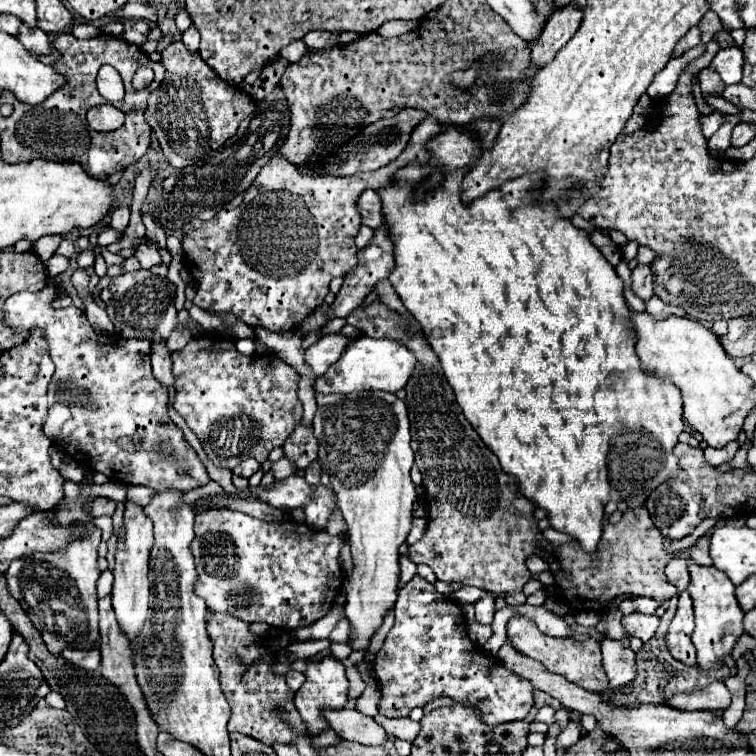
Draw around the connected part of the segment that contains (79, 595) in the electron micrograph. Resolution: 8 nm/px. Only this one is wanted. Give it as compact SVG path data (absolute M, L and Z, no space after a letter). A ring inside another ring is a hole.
M77 522L85 530L83 538L69 542L65 548L49 553L36 553L13 562L5 574L9 592L19 600L33 626L43 634L45 644L53 654L63 648L91 648L99 640L97 616L97 546L101 530L93 522Z

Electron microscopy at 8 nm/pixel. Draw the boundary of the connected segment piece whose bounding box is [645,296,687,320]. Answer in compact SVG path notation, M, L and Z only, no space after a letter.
M653 296L649 302L645 302L647 306L647 312L655 318L655 320L663 320L663 318L669 318L669 316L687 316L687 312L683 308L677 308L677 306L671 306L671 304L665 304L659 296Z

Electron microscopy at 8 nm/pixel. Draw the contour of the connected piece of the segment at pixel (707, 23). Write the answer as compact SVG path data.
M709 10L700 20L698 27L701 31L701 42L707 44L718 32L724 31L724 28L715 12Z

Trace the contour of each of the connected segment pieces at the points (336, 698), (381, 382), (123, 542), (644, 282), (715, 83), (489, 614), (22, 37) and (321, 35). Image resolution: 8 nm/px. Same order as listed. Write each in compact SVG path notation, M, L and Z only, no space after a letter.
M325 656L323 660L309 660L307 670L305 670L305 684L295 692L293 702L303 722L307 724L309 734L319 734L321 730L327 730L329 724L321 718L321 710L323 708L343 708L347 702L347 676L345 676L343 662L333 656Z
M357 338L353 340L345 354L321 376L317 376L313 388L319 394L349 394L349 392L359 392L359 390L385 390L385 392L397 392L401 390L407 380L409 374L413 372L413 366L417 364L417 360L413 358L413 354L401 346L395 340L387 340L387 338Z
M125 502L125 512L123 512L123 526L117 534L117 554L115 554L115 582L113 582L113 610L115 616L123 628L123 632L129 636L129 640L135 638L139 628L143 628L149 612L149 594L151 594L151 584L147 578L149 572L149 552L153 546L153 522L145 516L143 506L135 502Z
M639 264L633 270L633 292L641 300L649 300L653 296L653 272L651 272L651 266Z
M703 68L699 72L699 84L701 84L701 90L703 92L711 92L711 94L719 94L719 88L723 86L719 74L711 68Z
M487 592L485 596L481 596L475 602L475 618L481 624L491 624L493 622L493 614L495 614L495 596L491 592Z
M21 24L21 28L19 28L17 40L19 40L27 50L33 50L33 52L37 52L37 54L49 54L51 48L53 48L47 32L43 32L43 30L39 30L39 28L23 26L23 24Z
M309 32L303 42L311 48L311 50L321 50L325 46L333 46L339 40L339 32Z

